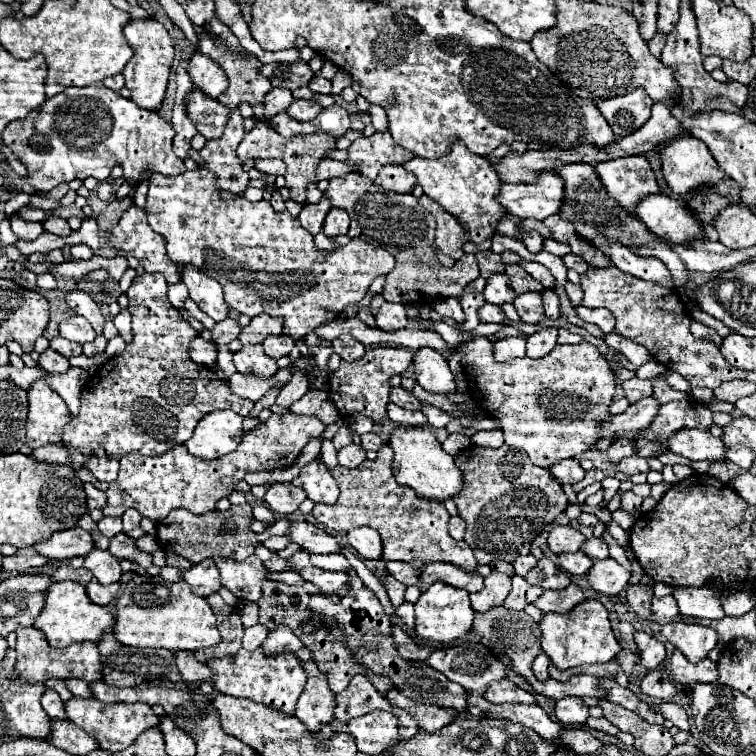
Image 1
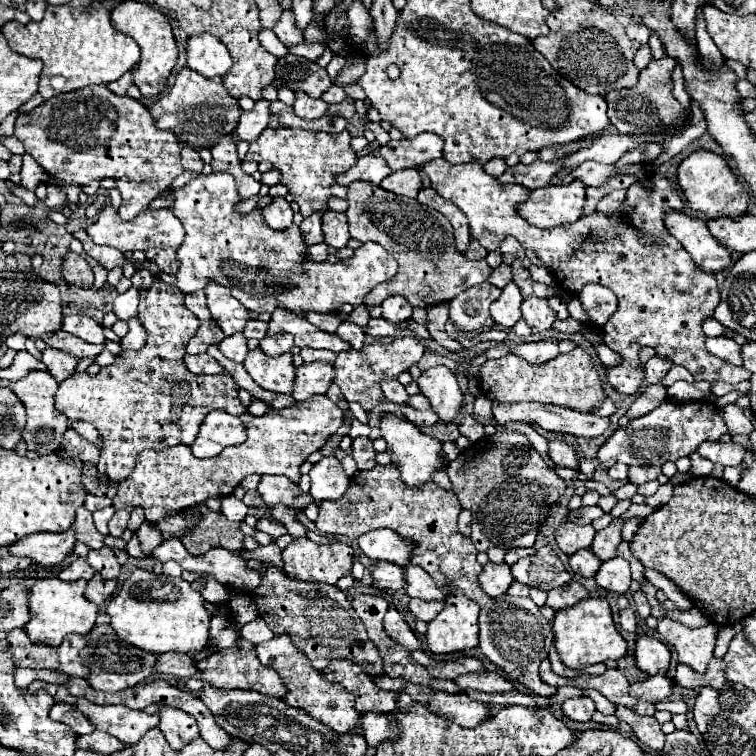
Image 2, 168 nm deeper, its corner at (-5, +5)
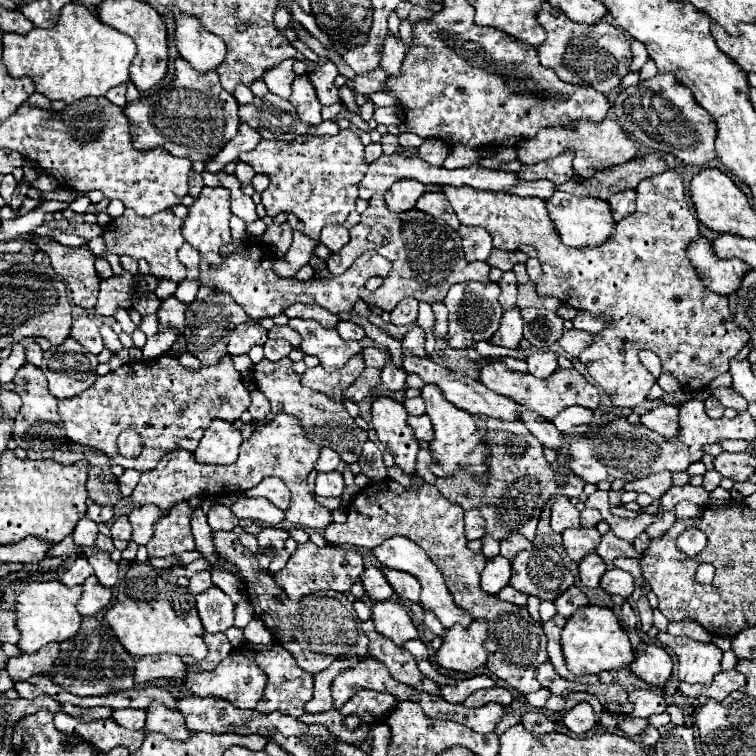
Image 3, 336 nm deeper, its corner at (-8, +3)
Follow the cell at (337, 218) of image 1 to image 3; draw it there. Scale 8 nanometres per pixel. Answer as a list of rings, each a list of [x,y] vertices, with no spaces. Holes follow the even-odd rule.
[[[326,225],[320,235],[320,243],[324,243],[330,251],[340,251],[348,243],[348,229],[344,225]]]

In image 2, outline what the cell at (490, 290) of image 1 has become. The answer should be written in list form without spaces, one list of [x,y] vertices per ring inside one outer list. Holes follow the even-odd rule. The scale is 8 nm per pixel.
[[[511,281],[503,291],[501,297],[491,305],[491,317],[497,325],[511,329],[521,319],[521,293],[517,285]]]

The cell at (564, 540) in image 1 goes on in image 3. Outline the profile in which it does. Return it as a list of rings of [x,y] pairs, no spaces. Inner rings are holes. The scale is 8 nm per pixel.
[[[578,527],[578,529],[566,529],[562,533],[566,553],[572,561],[580,561],[588,553],[594,551],[594,547],[600,543],[600,533],[596,527]]]

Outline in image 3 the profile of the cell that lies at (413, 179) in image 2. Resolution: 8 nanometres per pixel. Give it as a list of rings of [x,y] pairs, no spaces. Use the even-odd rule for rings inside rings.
[[[400,179],[392,189],[384,193],[390,211],[408,211],[416,205],[418,197],[424,193],[424,185],[416,179]]]

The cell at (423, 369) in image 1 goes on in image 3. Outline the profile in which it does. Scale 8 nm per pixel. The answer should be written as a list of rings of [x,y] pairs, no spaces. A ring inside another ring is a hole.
[[[426,383],[422,387],[422,397],[426,401],[426,413],[430,415],[432,425],[434,425],[434,439],[430,441],[430,449],[432,449],[434,457],[436,457],[436,461],[442,463],[442,467],[444,467],[444,471],[448,475],[452,475],[458,467],[466,467],[474,475],[484,477],[486,475],[486,461],[484,459],[488,455],[488,449],[484,447],[484,441],[478,435],[476,423],[470,417],[470,413],[454,407],[442,395],[442,391],[438,389],[438,385],[434,385],[434,383]]]

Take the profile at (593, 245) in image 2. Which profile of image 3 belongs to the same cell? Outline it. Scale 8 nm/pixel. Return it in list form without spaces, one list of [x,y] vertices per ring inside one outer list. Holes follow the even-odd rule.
[[[666,171],[664,175],[656,175],[656,177],[652,177],[652,179],[642,181],[642,183],[638,185],[638,189],[636,189],[636,211],[634,211],[632,215],[624,217],[622,221],[614,223],[614,237],[610,237],[608,241],[604,241],[604,243],[600,243],[600,245],[594,245],[594,247],[580,247],[580,249],[576,249],[576,247],[566,247],[564,243],[560,243],[560,239],[556,239],[556,231],[552,231],[552,221],[548,219],[548,211],[546,211],[546,207],[544,207],[544,201],[538,199],[538,197],[518,197],[518,195],[510,195],[510,193],[504,193],[504,191],[476,191],[474,187],[468,187],[468,185],[462,185],[462,187],[448,187],[448,185],[444,185],[444,187],[442,187],[442,193],[444,193],[446,199],[450,201],[450,205],[452,205],[452,209],[456,211],[456,215],[458,215],[458,219],[460,219],[462,225],[468,225],[468,227],[484,227],[484,229],[492,235],[492,239],[494,239],[494,249],[510,251],[510,249],[518,249],[520,245],[532,245],[532,247],[536,247],[538,259],[540,259],[542,271],[544,271],[540,283],[536,283],[540,295],[556,295],[562,303],[570,305],[570,307],[574,307],[574,309],[584,309],[584,311],[588,311],[588,313],[592,313],[592,315],[600,315],[600,313],[602,313],[602,315],[608,315],[608,317],[612,319],[610,327],[606,327],[602,333],[594,335],[592,347],[588,347],[586,351],[582,351],[578,357],[580,357],[580,361],[586,365],[586,369],[588,369],[588,373],[594,377],[594,381],[606,391],[606,395],[610,397],[610,401],[612,401],[614,407],[636,407],[636,405],[640,405],[640,403],[648,397],[648,391],[650,391],[650,387],[652,387],[652,373],[640,363],[640,359],[638,359],[638,351],[640,351],[640,349],[652,349],[652,351],[662,359],[662,369],[664,369],[664,371],[670,371],[670,373],[680,381],[680,385],[682,385],[686,391],[700,391],[700,389],[706,389],[714,377],[726,373],[726,371],[728,371],[728,361],[730,361],[734,355],[738,355],[738,351],[750,341],[750,339],[748,339],[748,333],[746,333],[746,331],[740,331],[740,327],[736,327],[736,325],[732,323],[732,313],[730,313],[730,309],[728,309],[728,299],[726,299],[724,295],[718,295],[718,293],[706,289],[706,287],[702,285],[702,281],[698,279],[696,269],[690,265],[690,261],[688,261],[688,257],[686,257],[686,243],[692,241],[692,239],[696,239],[696,237],[700,235],[700,231],[698,231],[698,225],[696,225],[698,219],[694,219],[694,215],[692,215],[692,211],[690,211],[690,207],[688,207],[686,193],[684,193],[684,185],[682,185],[682,177],[680,177],[676,171]]]

